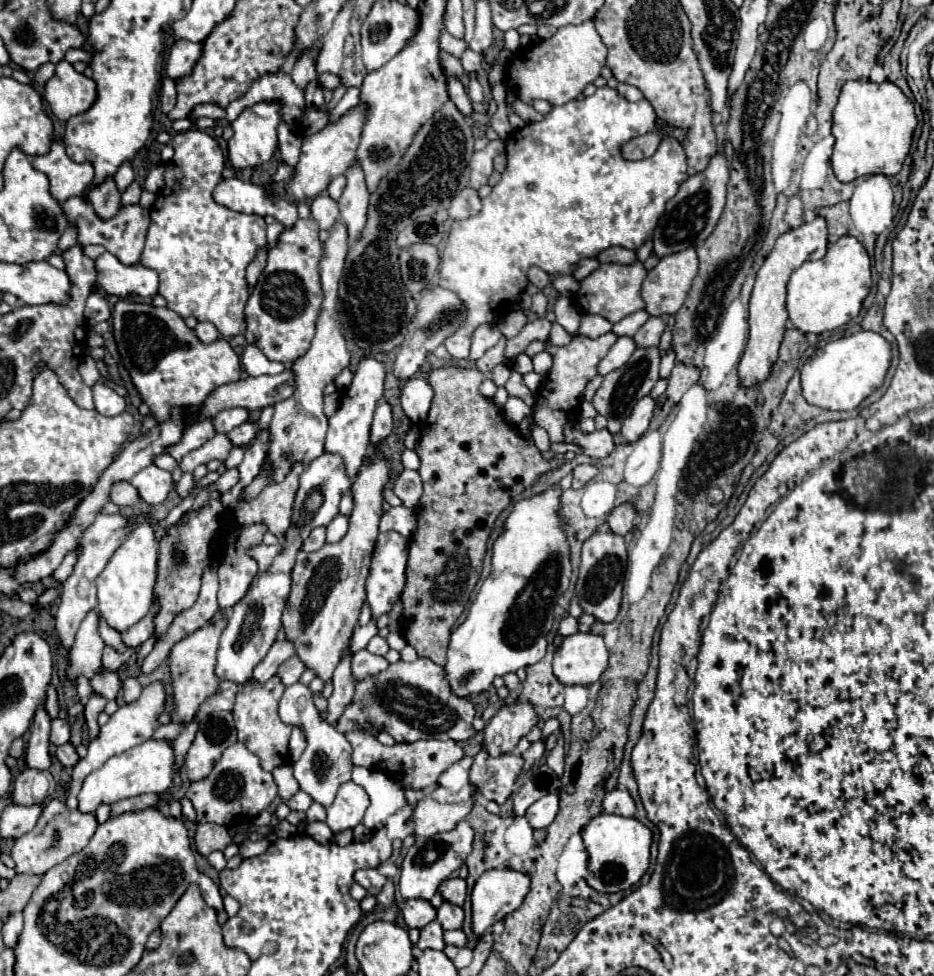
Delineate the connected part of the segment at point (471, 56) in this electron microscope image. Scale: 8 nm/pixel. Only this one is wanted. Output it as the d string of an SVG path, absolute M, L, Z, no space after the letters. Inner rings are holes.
M465 50L463 56L461 56L461 62L463 62L463 68L465 72L477 72L481 68L481 54L473 52L473 50Z

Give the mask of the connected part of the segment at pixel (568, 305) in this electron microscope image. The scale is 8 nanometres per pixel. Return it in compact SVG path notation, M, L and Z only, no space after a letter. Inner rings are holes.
M559 298L555 304L555 322L561 324L571 336L575 336L579 332L579 320L581 320L581 312L575 308L575 304L569 298Z

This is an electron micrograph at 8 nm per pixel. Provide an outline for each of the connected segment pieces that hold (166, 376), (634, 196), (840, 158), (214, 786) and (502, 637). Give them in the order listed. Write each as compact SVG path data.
M117 300L113 306L113 332L123 364L129 370L141 400L149 404L157 422L167 420L173 406L183 406L191 412L193 424L183 432L181 442L171 446L167 454L181 460L187 452L213 438L213 422L195 422L195 412L217 386L237 382L241 376L241 360L229 342L219 338L213 344L201 344L195 332L185 326L185 320L177 312L169 308L153 308L151 304L129 304L127 300Z
M603 86L603 88L597 88L597 92L593 96L589 96L589 98L581 96L581 98L575 98L575 100L567 102L567 104L553 106L551 112L541 122L527 124L525 128L509 134L509 138L505 140L505 144L507 144L507 170L503 172L499 184L493 186L493 192L487 198L483 198L483 208L481 208L481 212L477 216L453 222L447 246L445 246L443 256L441 256L441 280L439 280L439 286L449 288L455 294L459 294L459 298L463 298L463 302L467 306L467 320L465 320L465 324L453 336L449 336L445 340L445 348L449 350L449 354L453 358L467 358L469 356L471 334L473 334L473 330L477 326L481 326L485 322L499 322L499 320L503 320L503 316L507 312L517 308L521 292L525 290L525 274L527 274L529 266L539 266L539 268L543 268L551 276L555 276L555 274L571 274L571 266L577 264L581 258L595 258L601 250L605 250L609 246L623 246L623 248L629 248L629 250L637 250L645 240L651 238L651 234L653 234L653 230L655 230L655 226L659 222L659 216L665 212L665 204L677 194L679 186L689 178L683 146L675 138L669 138L669 136L663 138L659 150L651 158L645 158L645 160L625 160L621 156L621 146L627 140L631 140L631 138L637 138L641 134L647 134L647 132L655 130L655 120L657 120L657 114L655 114L655 110L651 108L651 104L645 98L639 100L639 102L629 102L623 96L619 96L617 90L613 90L609 86Z
M849 80L841 88L839 102L833 110L833 136L835 136L835 146L833 146L833 172L841 182L851 182L859 176L865 174L885 174L885 176L895 176L901 166L905 156L909 154L911 148L911 136L917 126L913 102L901 92L901 88L889 80L875 84L869 80Z
M235 742L223 752L211 774L201 782L193 782L187 788L185 796L197 810L197 822L215 822L229 828L229 824L233 826L235 818L255 818L259 812L263 812L277 796L277 786L271 772L265 772L261 768L259 758L249 752L245 744Z
M569 473L545 492L519 500L513 506L511 514L507 516L503 530L493 544L491 574L483 582L475 602L471 604L465 622L451 634L445 674L457 696L471 698L471 694L485 692L495 676L517 672L519 668L527 668L545 656L547 636L553 628L553 608L557 604L557 598L567 592L571 578L569 542L563 530L567 520L559 512L561 512L561 494L571 486L572 480L573 475Z

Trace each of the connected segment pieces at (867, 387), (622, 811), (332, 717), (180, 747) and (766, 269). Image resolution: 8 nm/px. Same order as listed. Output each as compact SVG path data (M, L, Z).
M857 332L829 342L801 368L803 398L811 406L825 410L853 410L883 384L889 364L891 346L877 332Z
M615 788L611 792L607 792L607 796L603 798L603 810L609 814L619 814L619 816L633 816L635 814L635 802L629 796L627 790L623 788Z
M347 652L333 674L333 694L327 706L327 722L331 726L337 724L339 716L345 712L347 704L351 704L353 696L355 696L355 684L351 682L351 656Z
M191 720L191 722L185 726L185 730L173 740L173 744L175 744L175 760L179 760L179 768L183 768L183 758L185 758L185 754L187 754L187 750L191 748L193 740L195 740L197 728L199 728L197 720Z
M817 216L813 222L803 222L799 228L791 228L785 234L781 234L775 242L775 248L765 258L765 264L759 268L755 288L749 300L749 340L739 362L739 376L745 386L753 386L769 378L771 366L777 360L779 344L783 340L785 322L787 322L785 296L787 296L787 282L791 272L797 270L807 260L823 258L825 252L827 252L827 226L825 220Z

